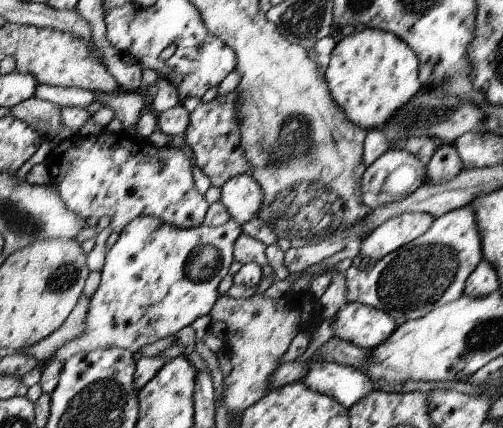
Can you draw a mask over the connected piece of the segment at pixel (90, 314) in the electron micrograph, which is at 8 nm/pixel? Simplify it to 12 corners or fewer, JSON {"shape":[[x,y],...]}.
{"shape":[[138,217],[84,332],[53,360],[142,346],[209,315],[241,225]]}

